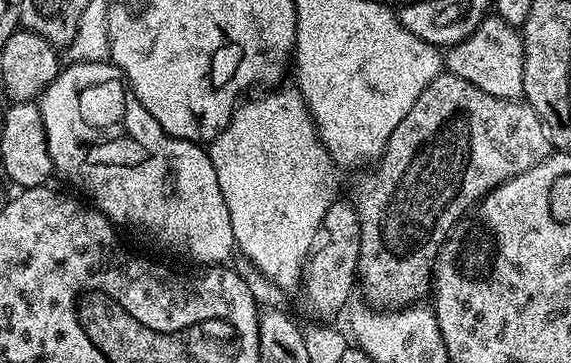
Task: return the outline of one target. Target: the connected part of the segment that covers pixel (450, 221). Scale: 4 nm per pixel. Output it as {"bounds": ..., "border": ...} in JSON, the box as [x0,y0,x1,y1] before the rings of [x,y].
{"bounds":[355,72,550,311],"border":[[[443,72],[435,80],[431,80],[431,84],[427,84],[427,88],[423,88],[419,100],[415,100],[411,112],[407,112],[407,116],[403,116],[403,124],[399,124],[399,128],[395,128],[391,140],[385,145],[385,151],[381,153],[380,159],[376,163],[376,166],[378,165],[377,182],[373,178],[367,179],[361,186],[362,194],[355,198],[359,228],[361,229],[357,278],[359,279],[360,293],[361,290],[365,293],[364,301],[374,308],[391,311],[400,310],[406,306],[415,306],[422,300],[428,299],[431,294],[433,266],[437,263],[441,246],[448,240],[449,233],[453,231],[454,226],[499,184],[527,172],[529,168],[535,168],[544,158],[548,158],[550,153],[549,131],[545,129],[539,115],[529,107],[528,102],[515,98],[491,96],[491,92],[483,92],[483,88],[475,88],[475,84],[448,72]]]}

